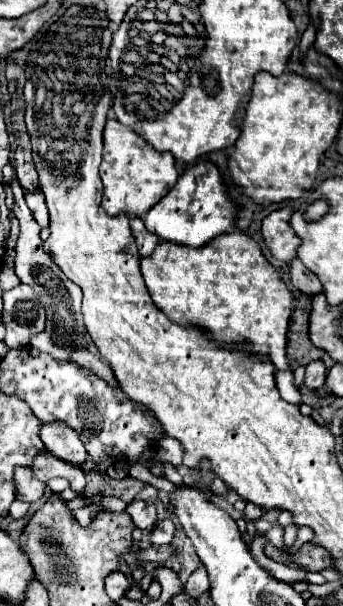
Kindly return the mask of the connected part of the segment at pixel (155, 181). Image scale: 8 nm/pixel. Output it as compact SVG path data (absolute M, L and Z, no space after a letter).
M107 120L103 130L103 162L101 162L101 180L103 180L103 208L109 214L129 214L143 216L171 186L175 186L179 174L175 168L175 158L171 152L159 152L149 146L133 128Z

